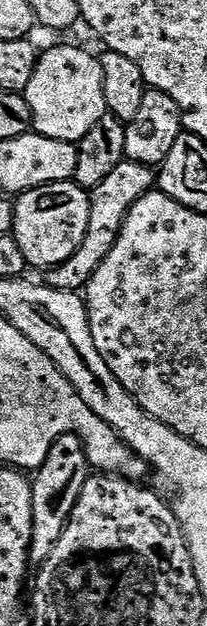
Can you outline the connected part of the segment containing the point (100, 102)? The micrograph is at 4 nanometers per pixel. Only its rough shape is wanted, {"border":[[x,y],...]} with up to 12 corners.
{"border":[[52,46],[22,92],[32,130],[78,144],[108,105],[99,57]]}

